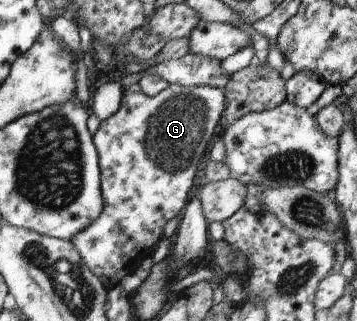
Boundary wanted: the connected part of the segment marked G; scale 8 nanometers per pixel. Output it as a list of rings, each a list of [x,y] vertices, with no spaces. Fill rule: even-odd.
[[[131,84],[122,88],[123,102],[121,108],[105,120],[95,134],[95,144],[99,144],[98,160],[103,164],[103,214],[95,222],[91,222],[79,236],[70,240],[82,254],[84,266],[98,276],[106,290],[119,285],[121,278],[135,272],[141,266],[141,258],[145,258],[151,246],[161,238],[163,226],[183,210],[193,188],[193,178],[197,174],[197,166],[205,154],[212,148],[207,144],[213,136],[213,130],[225,110],[225,96],[221,90],[213,90],[213,86],[183,87],[170,84],[155,96],[145,96],[139,84]]]

